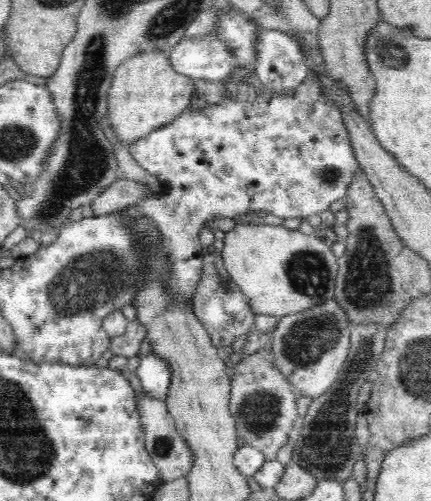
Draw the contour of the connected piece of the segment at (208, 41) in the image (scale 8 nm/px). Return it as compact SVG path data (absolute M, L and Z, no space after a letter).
M210 34L183 38L170 50L173 69L194 80L226 80L237 65L229 47Z

